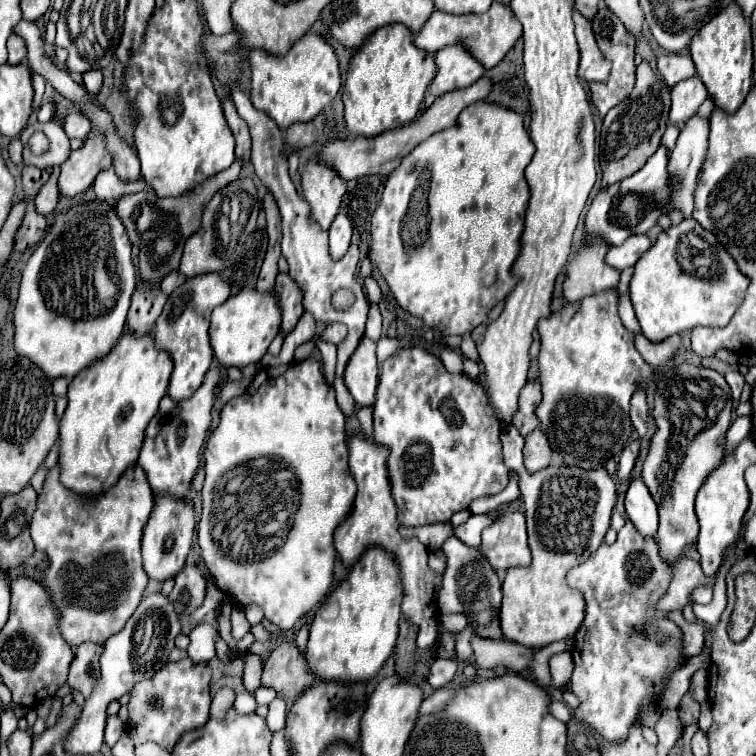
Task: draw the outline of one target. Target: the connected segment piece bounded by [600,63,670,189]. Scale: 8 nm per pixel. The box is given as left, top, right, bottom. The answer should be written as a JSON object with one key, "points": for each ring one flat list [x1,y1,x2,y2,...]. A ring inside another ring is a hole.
{"points":[[640,63,632,95,618,107,610,109,610,113,604,117,602,123,600,133,602,189,636,173,648,161,648,157,660,147,660,137,666,129,668,111,670,111,670,87,652,73,648,63]]}

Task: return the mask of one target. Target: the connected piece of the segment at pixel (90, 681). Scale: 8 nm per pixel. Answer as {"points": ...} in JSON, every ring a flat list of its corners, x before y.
{"points":[[86,641,76,649,76,657,70,665,68,683,74,691,80,691,84,697,90,697,96,681,100,679,100,659,102,645]]}

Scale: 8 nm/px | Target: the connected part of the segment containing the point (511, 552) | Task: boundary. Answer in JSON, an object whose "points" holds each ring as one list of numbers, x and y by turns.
{"points":[[518,509,494,519,482,533,480,551,492,569,526,565,530,561,530,547,524,513]]}

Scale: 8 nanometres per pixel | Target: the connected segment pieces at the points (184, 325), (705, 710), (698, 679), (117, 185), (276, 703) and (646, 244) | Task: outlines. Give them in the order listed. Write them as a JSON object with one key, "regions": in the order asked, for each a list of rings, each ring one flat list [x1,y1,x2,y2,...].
{"regions":[[[218,273,200,275,196,279,186,279,166,301,154,327,154,345,160,351,168,351,174,361,174,373,170,377,168,395,172,401,180,403,188,399,204,381,204,375,212,363,214,351,208,337,210,313,216,305,222,305,230,297,228,283]],[[704,701,702,707,700,707,700,719,698,719,698,725,700,725,704,731,708,731,710,725,712,725,712,707,710,707,708,701]],[[706,667,698,669,692,677,692,689,694,689,694,699,698,703,702,703,704,699,707,699,707,687,708,687,708,672]],[[112,167,104,169,98,173,96,181,94,181,94,191,96,191,96,197,100,201,116,201,118,195,122,193,136,193,136,191,142,191,146,189,146,183,144,181,136,181,136,183,124,183,118,175,114,175]],[[276,697,270,703,270,711,266,715,266,725,272,733,284,729,284,725,286,725,286,703,284,703,282,697]],[[632,235,622,245,614,245,608,249,606,263,620,271,626,267,632,267,650,249,650,245,652,243,646,235]]]}

